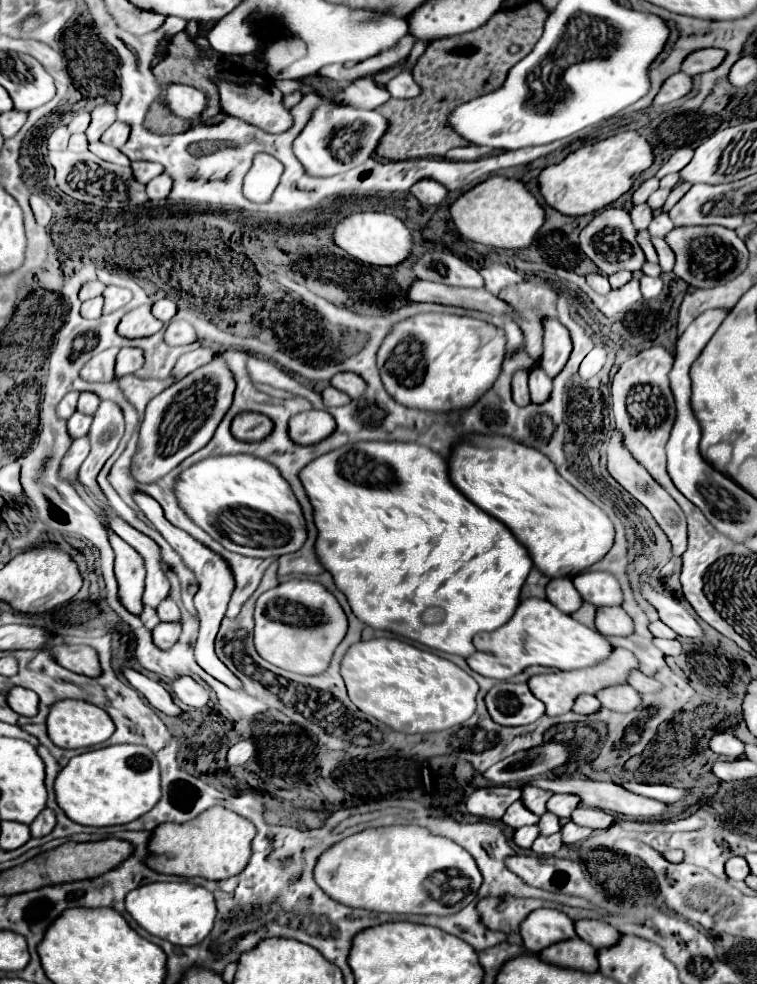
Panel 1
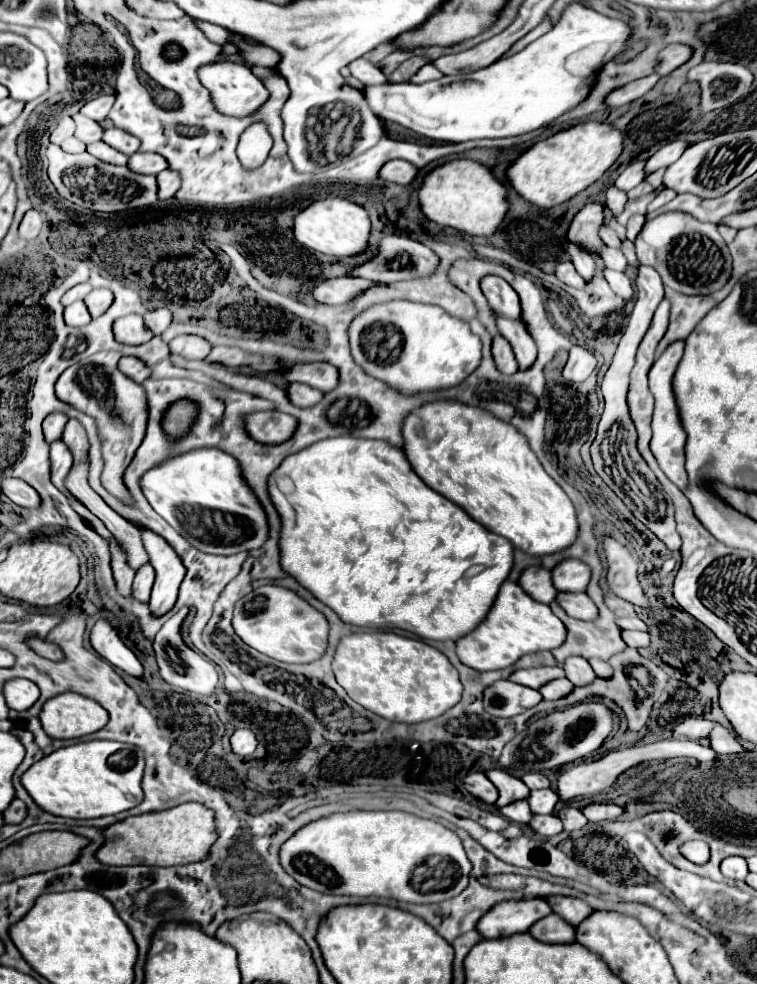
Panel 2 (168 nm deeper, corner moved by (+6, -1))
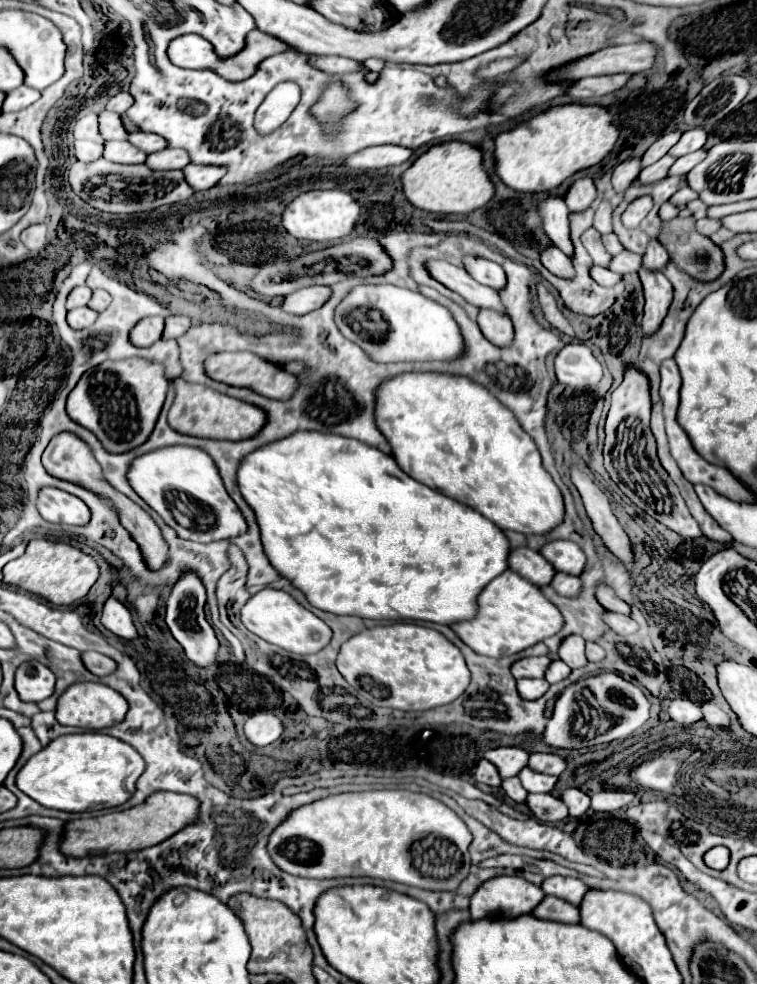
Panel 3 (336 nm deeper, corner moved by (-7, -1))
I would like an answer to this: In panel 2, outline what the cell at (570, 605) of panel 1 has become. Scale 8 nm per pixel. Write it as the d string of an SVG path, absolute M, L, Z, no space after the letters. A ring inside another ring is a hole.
M527 567L519 575L519 585L523 587L525 593L529 593L535 601L539 603L553 603L557 589L553 587L551 581L551 571L545 567Z

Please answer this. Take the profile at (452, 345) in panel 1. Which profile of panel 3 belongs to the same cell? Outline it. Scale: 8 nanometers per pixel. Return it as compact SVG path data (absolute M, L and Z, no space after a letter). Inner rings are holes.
M358 285L336 309L336 325L376 363L418 363L418 361L458 361L466 353L466 341L452 313L422 293L396 285Z

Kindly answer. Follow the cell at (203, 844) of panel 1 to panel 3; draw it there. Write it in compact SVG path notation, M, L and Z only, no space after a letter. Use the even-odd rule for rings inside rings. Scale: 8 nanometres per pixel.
M154 793L150 795L142 805L126 809L126 811L116 811L92 819L76 819L66 823L66 839L62 841L62 851L72 855L72 857L96 857L96 855L106 855L108 851L120 851L120 853L130 853L130 851L140 851L154 847L178 831L182 831L188 825L200 823L200 801L190 797L190 795L180 795L180 793Z

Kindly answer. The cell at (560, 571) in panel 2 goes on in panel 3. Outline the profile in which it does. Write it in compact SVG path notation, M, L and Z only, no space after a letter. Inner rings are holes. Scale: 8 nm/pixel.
M552 541L544 545L540 551L556 571L568 573L568 575L582 575L586 567L586 555L574 541Z

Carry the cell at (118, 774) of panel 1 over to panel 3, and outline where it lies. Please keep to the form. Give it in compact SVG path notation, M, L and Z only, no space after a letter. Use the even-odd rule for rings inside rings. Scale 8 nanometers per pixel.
M74 733L54 739L20 769L16 785L42 807L58 811L110 809L126 803L136 791L136 781L144 773L142 755L128 743L104 733Z

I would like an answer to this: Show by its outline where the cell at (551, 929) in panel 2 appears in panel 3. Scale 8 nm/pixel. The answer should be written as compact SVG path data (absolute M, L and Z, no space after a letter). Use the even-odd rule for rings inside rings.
M546 897L534 911L534 917L544 919L544 921L556 921L556 923L566 923L566 925L576 925L580 923L580 909L554 897Z

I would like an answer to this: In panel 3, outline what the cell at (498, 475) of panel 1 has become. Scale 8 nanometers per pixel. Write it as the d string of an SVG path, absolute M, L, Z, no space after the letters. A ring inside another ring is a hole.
M406 373L406 375L398 375L398 377L386 381L378 389L376 419L378 419L380 431L384 431L384 435L388 437L388 441L392 445L392 455L398 461L398 465L402 467L402 471L410 473L412 479L428 485L430 489L436 489L436 491L440 491L440 493L444 493L444 495L448 495L452 499L458 499L460 503L466 503L472 509L476 509L480 515L490 519L502 531L516 531L516 533L522 533L522 535L546 535L554 527L564 523L564 497L562 497L560 489L556 487L556 483L552 481L550 473L544 469L542 457L538 453L538 447L536 447L534 439L530 435L526 435L526 431L514 419L514 413L510 413L508 407L502 407L502 403L498 403L498 399L494 399L486 389L478 387L478 383L474 383L470 379L452 377L452 375L438 375L438 373Z

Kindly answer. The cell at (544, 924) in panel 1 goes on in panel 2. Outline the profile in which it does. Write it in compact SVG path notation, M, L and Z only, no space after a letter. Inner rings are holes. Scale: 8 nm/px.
M521 899L521 901L501 901L493 905L475 925L477 933L485 939L507 937L515 933L525 933L529 927L551 913L545 899Z

